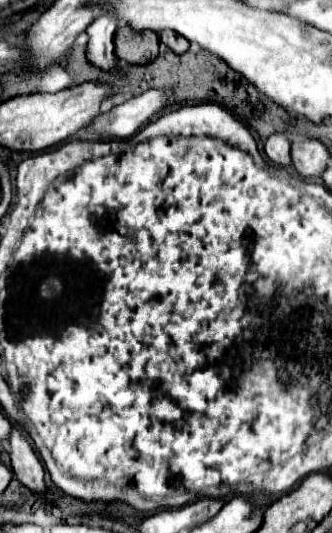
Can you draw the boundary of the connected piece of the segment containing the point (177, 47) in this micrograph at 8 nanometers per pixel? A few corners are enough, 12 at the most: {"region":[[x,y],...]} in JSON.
{"region":[[162,31],[160,41],[178,55],[190,45],[182,35]]}

